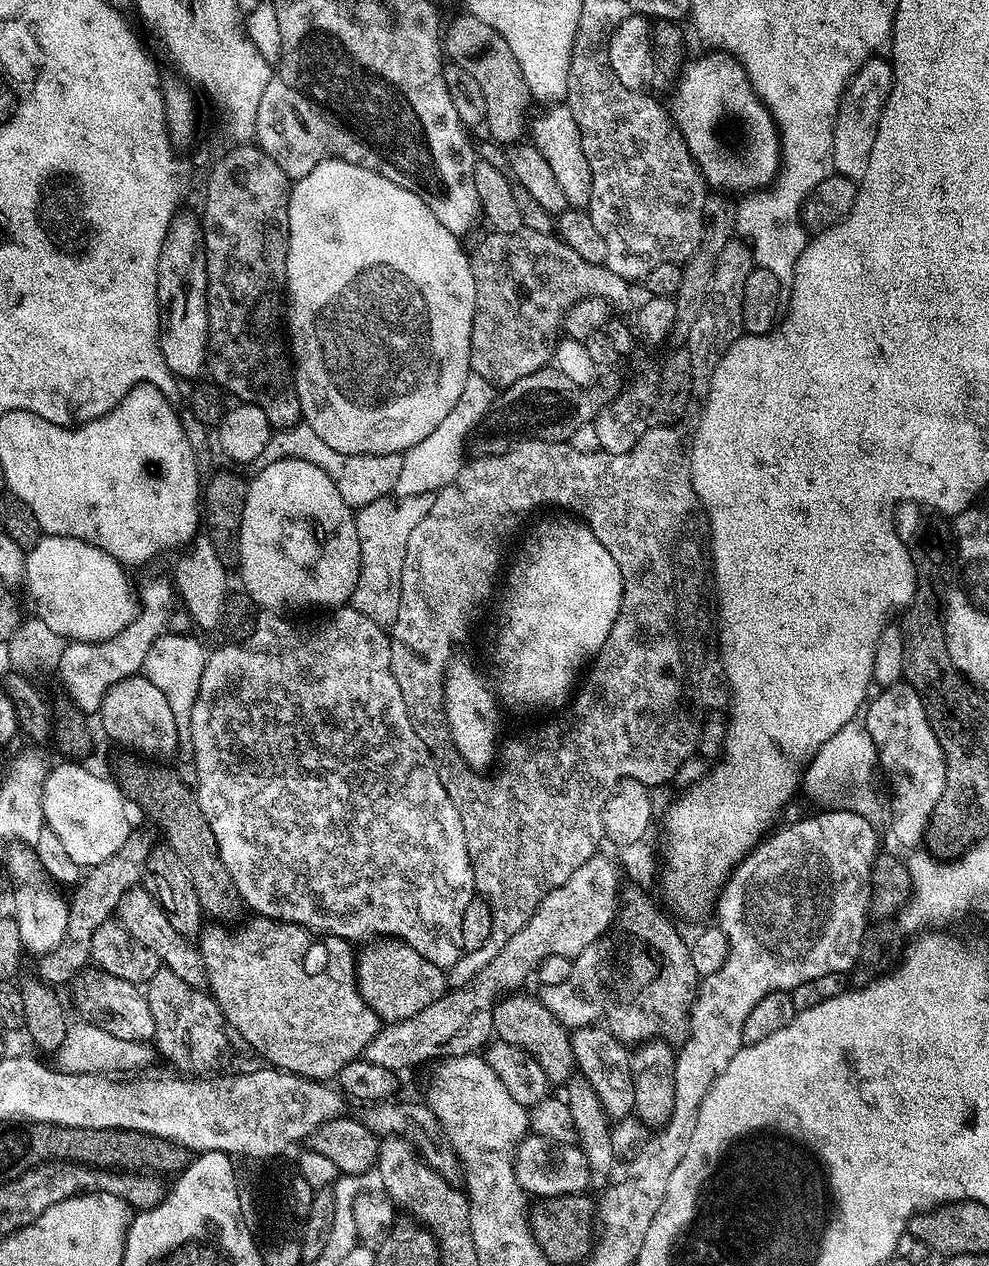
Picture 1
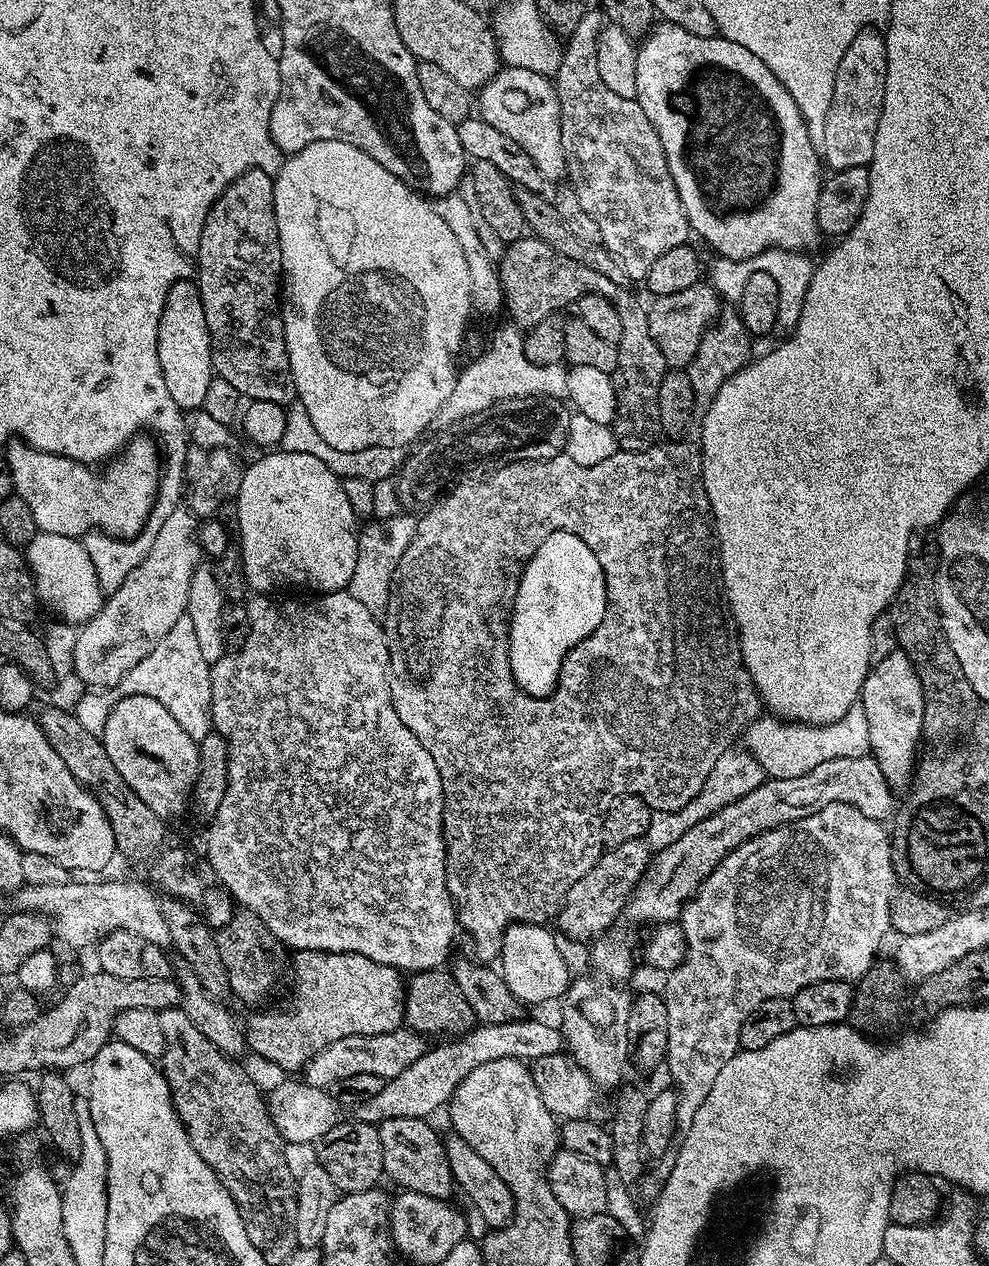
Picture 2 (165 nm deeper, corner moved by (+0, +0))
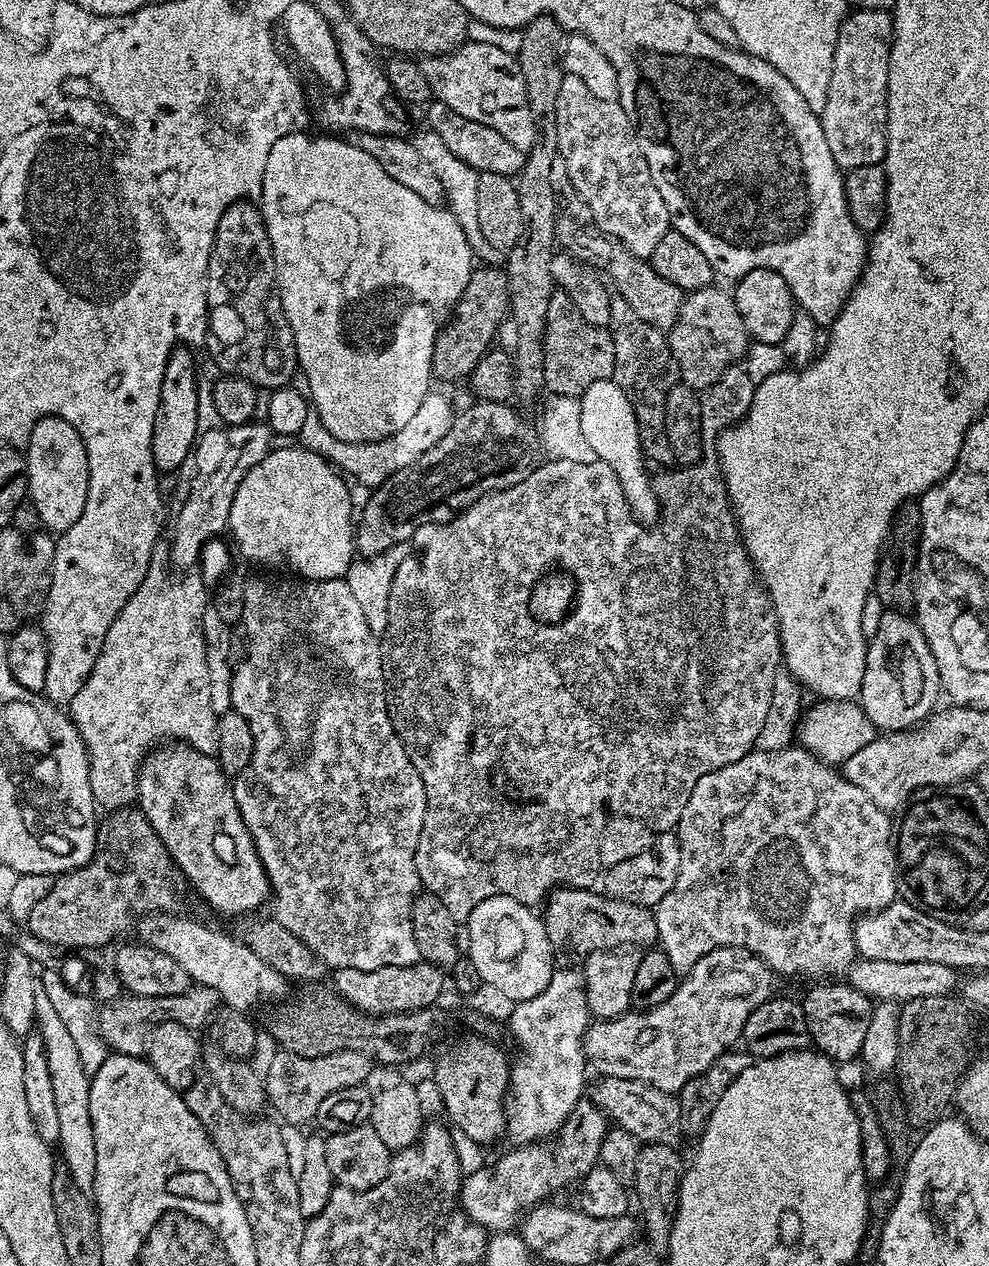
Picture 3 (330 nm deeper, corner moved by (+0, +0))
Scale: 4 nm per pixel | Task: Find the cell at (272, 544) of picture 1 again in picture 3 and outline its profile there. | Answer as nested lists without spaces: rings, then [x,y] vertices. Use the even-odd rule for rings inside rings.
[[[293,446],[293,448],[273,447],[262,462],[258,462],[241,480],[234,496],[233,506],[230,507],[230,516],[227,527],[232,532],[235,547],[240,547],[240,552],[248,560],[256,564],[269,564],[272,568],[289,568],[289,573],[306,580],[339,580],[347,577],[348,567],[354,557],[354,508],[352,512],[352,496],[348,493],[349,481],[324,457],[314,454],[309,448]]]

